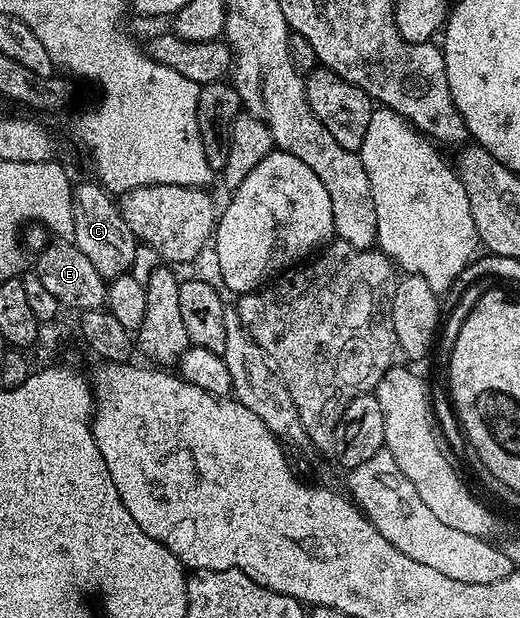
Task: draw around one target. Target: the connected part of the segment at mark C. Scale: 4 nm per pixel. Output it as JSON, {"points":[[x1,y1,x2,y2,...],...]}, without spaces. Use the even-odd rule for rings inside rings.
{"points":[[93,180,82,181,73,186,72,195,72,227,74,236,72,243,92,262,92,267,100,271,100,275,107,279,113,279,121,273,129,273,136,247,139,242,132,235,128,223,120,215,115,198,102,188,101,184]]}

